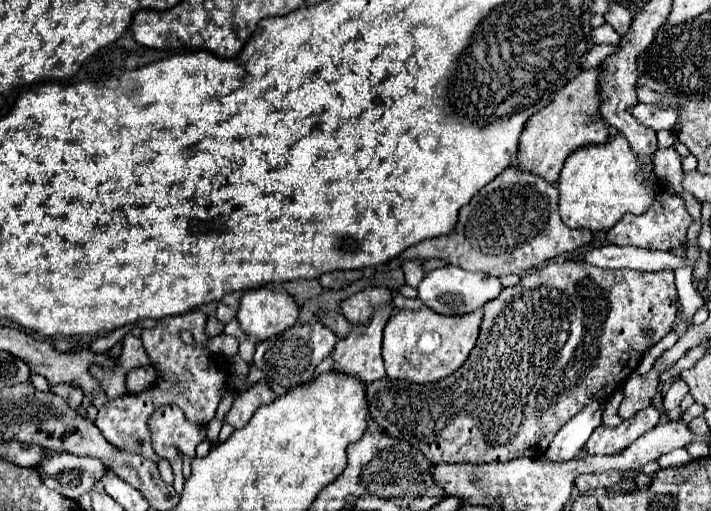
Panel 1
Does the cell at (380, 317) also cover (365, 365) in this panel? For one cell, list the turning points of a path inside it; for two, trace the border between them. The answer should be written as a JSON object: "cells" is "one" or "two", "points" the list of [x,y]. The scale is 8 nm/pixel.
{"cells":"one","points":[[368,365]]}

